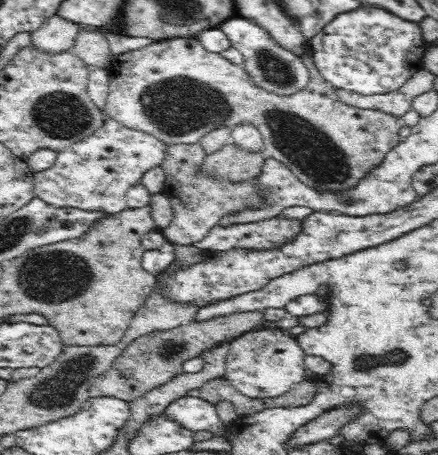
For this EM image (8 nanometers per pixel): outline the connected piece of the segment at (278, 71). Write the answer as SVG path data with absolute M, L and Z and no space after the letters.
M237 17L237 19L225 21L219 29L225 31L231 47L237 49L243 56L241 66L257 88L263 88L265 92L272 92L279 96L291 96L307 88L310 74L302 57L275 43L263 27L249 23L249 19Z

